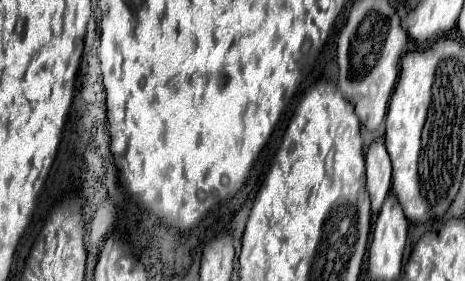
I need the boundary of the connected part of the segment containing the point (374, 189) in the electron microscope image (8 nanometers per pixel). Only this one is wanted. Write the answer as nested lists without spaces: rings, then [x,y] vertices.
[[[377,140],[369,146],[365,162],[367,162],[367,190],[371,194],[371,208],[375,218],[391,190],[391,160],[383,140]]]

